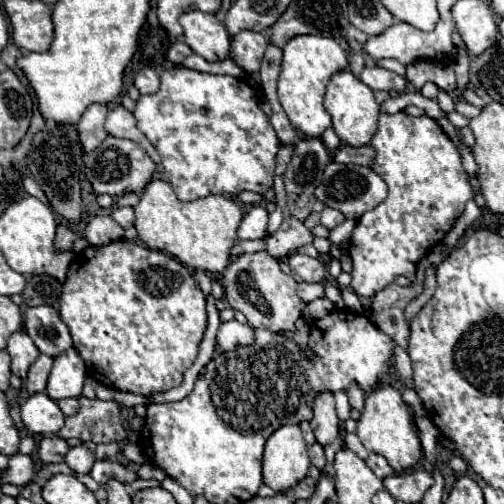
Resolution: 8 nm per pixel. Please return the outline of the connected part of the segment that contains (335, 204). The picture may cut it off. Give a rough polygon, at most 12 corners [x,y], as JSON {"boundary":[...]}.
{"boundary":[[332,161],[314,195],[348,219],[388,195],[370,167]]}

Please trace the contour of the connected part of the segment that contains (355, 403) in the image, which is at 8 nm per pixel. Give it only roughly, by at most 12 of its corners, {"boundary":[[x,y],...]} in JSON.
{"boundary":[[358,383],[350,385],[350,407],[358,411],[364,407],[364,391]]}

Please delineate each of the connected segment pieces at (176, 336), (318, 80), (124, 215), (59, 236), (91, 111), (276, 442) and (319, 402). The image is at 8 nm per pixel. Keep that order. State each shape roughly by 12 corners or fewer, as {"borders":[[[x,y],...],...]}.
{"borders":[[[74,257],[60,317],[88,375],[180,387],[208,323],[174,257]],[[332,37],[286,43],[278,97],[296,131],[332,125],[322,105],[346,69]],[[122,207],[110,213],[122,229],[134,225],[132,207]],[[60,223],[56,231],[56,249],[72,249],[74,231]],[[90,105],[76,129],[84,153],[106,137],[106,105]],[[282,425],[264,447],[262,475],[292,489],[308,475],[300,425]],[[316,395],[310,419],[316,441],[328,445],[340,435],[334,395]]]}

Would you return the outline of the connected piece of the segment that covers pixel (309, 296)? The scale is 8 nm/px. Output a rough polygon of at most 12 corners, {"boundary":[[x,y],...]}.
{"boundary":[[298,283],[304,303],[324,297],[322,283]]}

